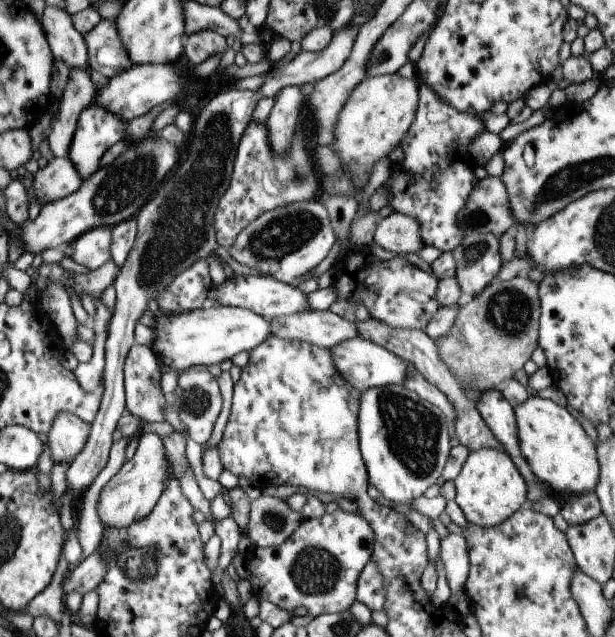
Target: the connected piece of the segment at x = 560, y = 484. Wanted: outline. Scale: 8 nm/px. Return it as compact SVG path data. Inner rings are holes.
M532 397L513 408L516 439L530 471L553 493L568 491L571 495L594 492L598 483L599 466L596 445L584 433L564 406L551 398Z

